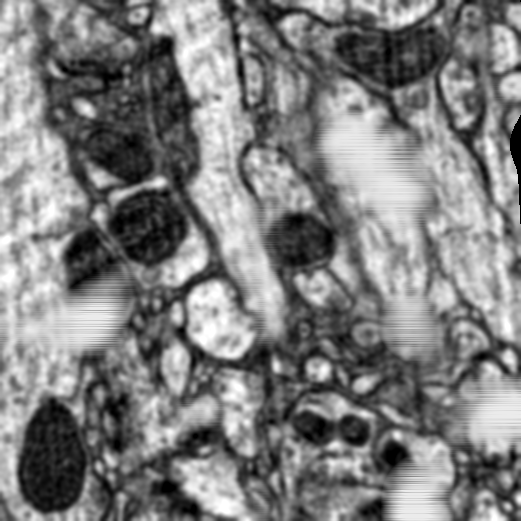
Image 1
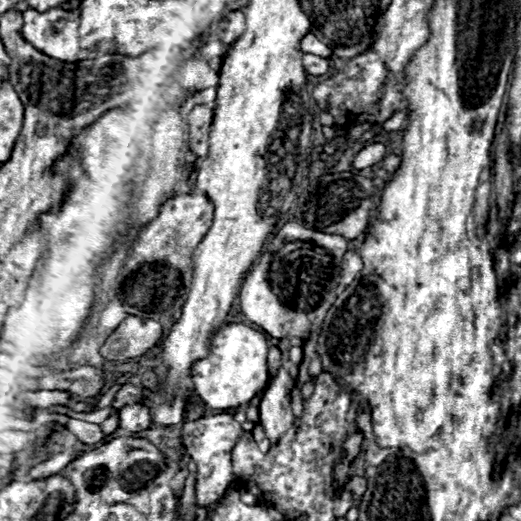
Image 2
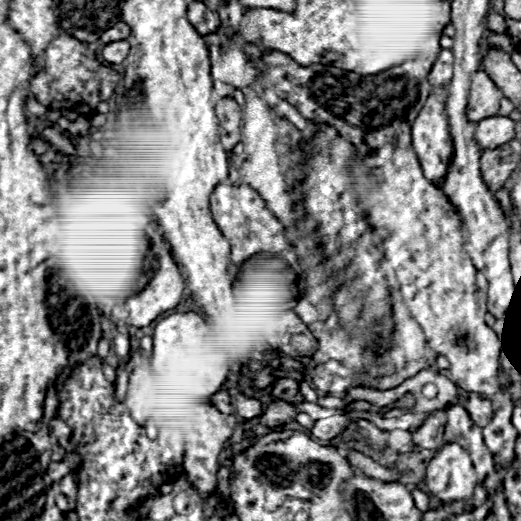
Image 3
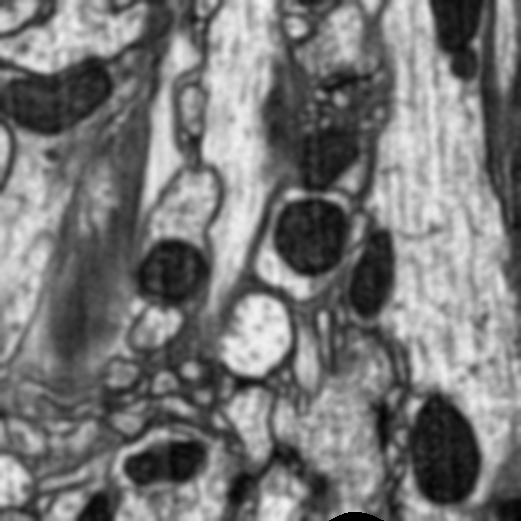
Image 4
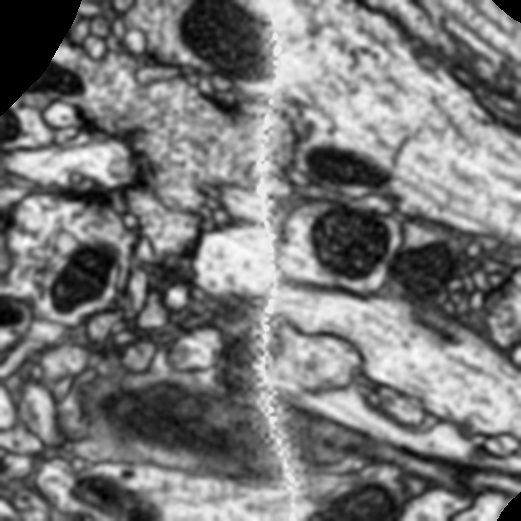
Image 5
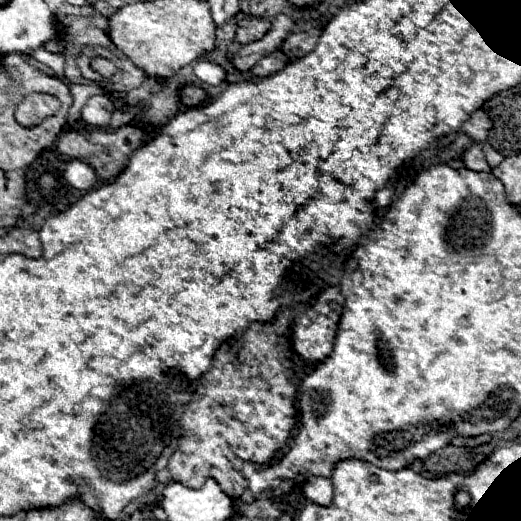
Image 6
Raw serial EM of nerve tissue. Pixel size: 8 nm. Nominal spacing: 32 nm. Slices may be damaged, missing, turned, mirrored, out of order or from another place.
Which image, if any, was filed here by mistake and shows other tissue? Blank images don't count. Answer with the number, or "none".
6

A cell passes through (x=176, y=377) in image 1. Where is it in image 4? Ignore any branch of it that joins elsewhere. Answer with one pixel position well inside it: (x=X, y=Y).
(x=306, y=370)

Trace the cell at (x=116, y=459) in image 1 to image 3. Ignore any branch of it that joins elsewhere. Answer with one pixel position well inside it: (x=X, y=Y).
(x=69, y=485)

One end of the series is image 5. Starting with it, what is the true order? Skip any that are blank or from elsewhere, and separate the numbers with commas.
5, 4, 3, 2, 1

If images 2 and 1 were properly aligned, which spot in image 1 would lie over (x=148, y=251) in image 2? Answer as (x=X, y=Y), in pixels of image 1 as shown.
(x=304, y=203)

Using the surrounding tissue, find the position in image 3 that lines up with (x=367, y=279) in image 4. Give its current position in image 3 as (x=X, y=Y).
(x=72, y=310)

